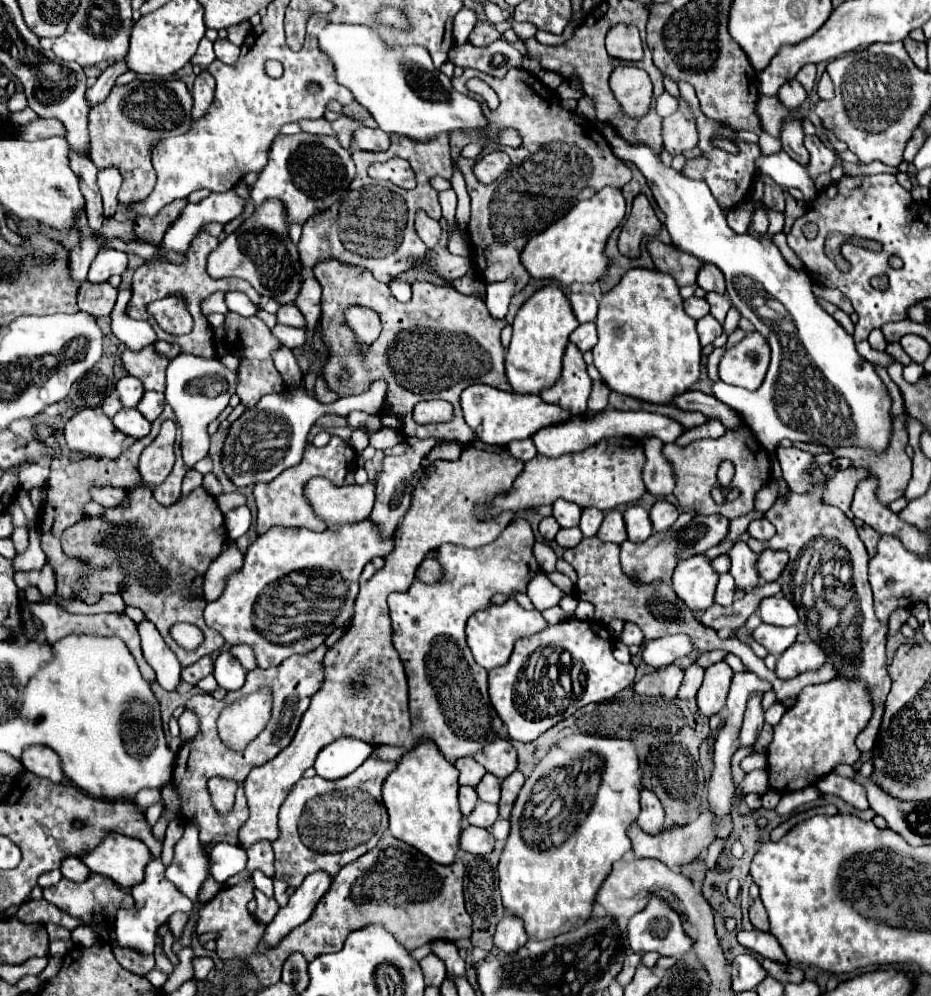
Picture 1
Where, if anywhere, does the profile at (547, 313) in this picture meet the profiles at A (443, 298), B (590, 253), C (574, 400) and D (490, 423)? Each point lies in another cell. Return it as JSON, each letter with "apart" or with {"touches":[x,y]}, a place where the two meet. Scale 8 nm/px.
{"A":{"touches":[505,373]},"B":{"touches":[558,284]},"C":{"touches":[561,371]},"D":{"touches":[524,393]}}

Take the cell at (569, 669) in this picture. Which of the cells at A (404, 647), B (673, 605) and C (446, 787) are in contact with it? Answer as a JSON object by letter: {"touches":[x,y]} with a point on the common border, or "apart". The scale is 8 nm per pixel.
{"A":{"touches":[491,702]},"B":{"touches":[600,621]},"C":"apart"}

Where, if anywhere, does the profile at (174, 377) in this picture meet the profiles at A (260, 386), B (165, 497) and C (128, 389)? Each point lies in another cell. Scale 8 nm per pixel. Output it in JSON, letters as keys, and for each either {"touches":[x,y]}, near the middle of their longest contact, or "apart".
{"A":{"touches":[236,382]},"B":{"touches":[180,444]},"C":"apart"}

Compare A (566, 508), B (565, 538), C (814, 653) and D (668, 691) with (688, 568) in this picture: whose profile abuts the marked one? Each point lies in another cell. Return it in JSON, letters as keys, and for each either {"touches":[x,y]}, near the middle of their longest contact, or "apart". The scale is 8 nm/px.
{"A":"apart","B":"apart","C":"apart","D":"apart"}

